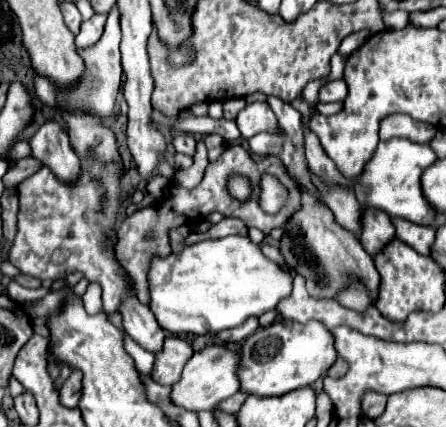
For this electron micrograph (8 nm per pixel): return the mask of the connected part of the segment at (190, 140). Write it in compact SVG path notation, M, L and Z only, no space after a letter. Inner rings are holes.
M180 133L180 135L176 135L174 141L172 141L172 145L174 145L176 153L194 155L194 151L196 151L196 139L194 139L194 135L190 135L190 133Z

